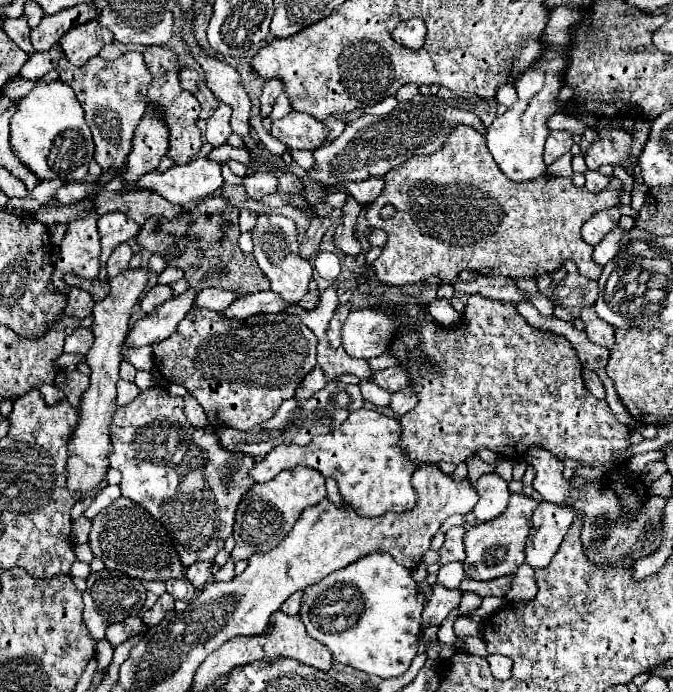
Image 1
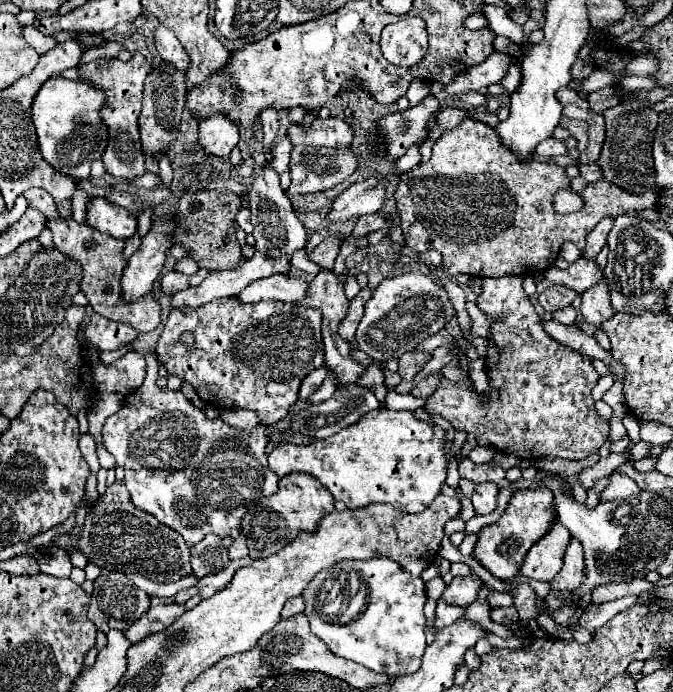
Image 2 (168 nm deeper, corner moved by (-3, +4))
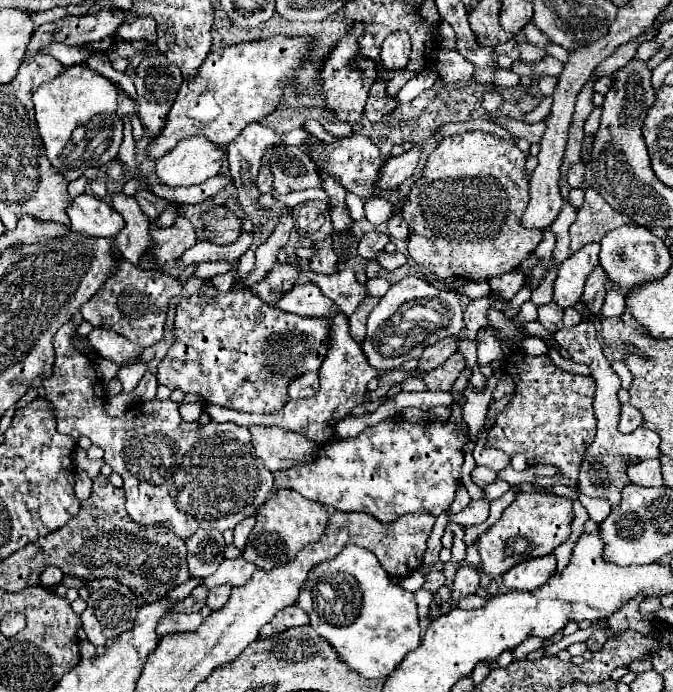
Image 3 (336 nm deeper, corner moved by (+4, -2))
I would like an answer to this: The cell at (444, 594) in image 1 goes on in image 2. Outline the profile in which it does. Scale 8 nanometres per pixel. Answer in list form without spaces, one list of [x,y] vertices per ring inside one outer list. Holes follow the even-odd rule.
[[[475,574],[463,576],[463,578],[453,578],[453,582],[443,592],[443,600],[447,604],[455,604],[455,606],[469,606],[475,602],[481,588],[483,588],[483,580]]]

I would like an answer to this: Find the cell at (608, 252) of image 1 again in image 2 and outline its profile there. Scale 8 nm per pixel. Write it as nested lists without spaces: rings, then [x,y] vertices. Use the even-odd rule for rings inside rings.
[[[579,258],[575,264],[571,264],[567,270],[559,270],[557,266],[551,266],[545,270],[545,278],[551,280],[553,284],[567,286],[575,290],[577,294],[583,294],[587,288],[591,288],[597,280],[603,278],[599,272],[595,260],[587,262],[585,258]]]

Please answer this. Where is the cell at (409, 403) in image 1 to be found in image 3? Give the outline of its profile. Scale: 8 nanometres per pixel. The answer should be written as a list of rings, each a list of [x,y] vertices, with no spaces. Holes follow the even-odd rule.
[[[454,354],[450,356],[444,364],[440,364],[440,368],[434,368],[432,372],[428,372],[424,376],[424,384],[428,390],[444,390],[448,392],[454,384],[454,380],[460,376],[460,372],[466,368],[462,354]]]

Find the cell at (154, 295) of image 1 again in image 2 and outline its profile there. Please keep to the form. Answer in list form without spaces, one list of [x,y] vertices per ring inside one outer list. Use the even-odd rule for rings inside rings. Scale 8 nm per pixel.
[[[169,272],[163,276],[163,288],[165,292],[179,292],[189,288],[189,276],[181,274],[181,272]]]

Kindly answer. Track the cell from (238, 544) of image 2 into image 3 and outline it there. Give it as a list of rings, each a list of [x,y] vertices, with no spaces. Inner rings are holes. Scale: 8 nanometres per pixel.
[[[254,516],[242,520],[242,522],[234,528],[234,546],[236,546],[238,550],[244,548],[244,544],[246,544],[246,540],[248,540],[248,534],[250,534],[252,526],[254,526]]]

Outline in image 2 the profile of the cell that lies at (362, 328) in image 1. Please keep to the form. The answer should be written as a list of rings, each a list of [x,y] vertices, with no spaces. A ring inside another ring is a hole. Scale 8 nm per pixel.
[[[405,272],[383,280],[373,290],[373,298],[367,302],[363,322],[355,334],[355,342],[359,350],[373,360],[387,362],[389,358],[399,358],[401,354],[415,350],[425,338],[439,332],[453,316],[457,316],[457,310],[453,308],[443,286],[423,272]]]

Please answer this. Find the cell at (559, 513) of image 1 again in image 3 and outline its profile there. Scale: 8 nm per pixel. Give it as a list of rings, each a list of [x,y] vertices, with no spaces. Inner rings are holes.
[[[538,556],[536,560],[526,560],[516,564],[502,576],[502,582],[510,590],[536,590],[548,576],[556,572],[556,556]]]

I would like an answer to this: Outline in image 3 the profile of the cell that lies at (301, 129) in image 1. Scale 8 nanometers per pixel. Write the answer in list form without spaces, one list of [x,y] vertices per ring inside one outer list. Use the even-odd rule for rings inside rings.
[[[350,134],[350,136],[334,138],[334,142],[316,140],[316,142],[308,144],[308,150],[310,150],[310,158],[326,174],[332,174],[332,178],[336,178],[352,194],[356,194],[356,196],[360,196],[364,200],[366,198],[372,198],[376,194],[376,198],[386,198],[390,202],[398,202],[398,190],[386,190],[386,192],[380,192],[380,194],[374,190],[374,182],[376,182],[378,170],[382,166],[382,158],[380,158],[380,150],[366,136]]]

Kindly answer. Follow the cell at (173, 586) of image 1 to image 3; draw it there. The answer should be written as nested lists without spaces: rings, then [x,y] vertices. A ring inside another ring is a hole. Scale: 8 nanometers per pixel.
[[[226,584],[226,586],[218,586],[218,588],[212,588],[210,592],[208,592],[208,598],[206,598],[206,606],[210,606],[212,610],[218,610],[218,608],[222,608],[222,604],[226,604],[226,600],[228,600],[228,596],[230,596],[230,586]]]

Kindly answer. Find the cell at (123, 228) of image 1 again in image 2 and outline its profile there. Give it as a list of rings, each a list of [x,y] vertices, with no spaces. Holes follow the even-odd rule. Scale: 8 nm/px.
[[[97,196],[87,204],[85,224],[117,240],[127,240],[137,232],[137,214],[111,204],[103,196]]]

